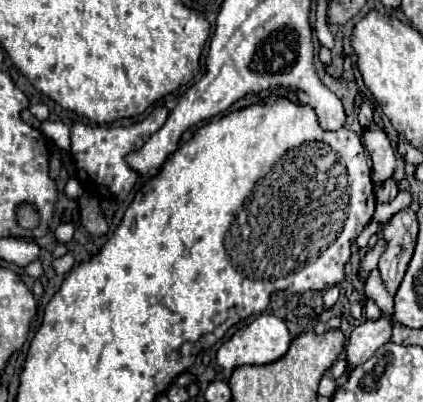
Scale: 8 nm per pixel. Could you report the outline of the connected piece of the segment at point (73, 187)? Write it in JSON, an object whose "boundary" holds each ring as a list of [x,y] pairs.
{"boundary":[[[68,178],[64,192],[66,192],[66,196],[68,196],[68,198],[78,200],[78,198],[82,196],[82,192],[84,192],[84,190],[82,190],[82,186],[80,186],[80,182],[78,182],[76,178]]]}

